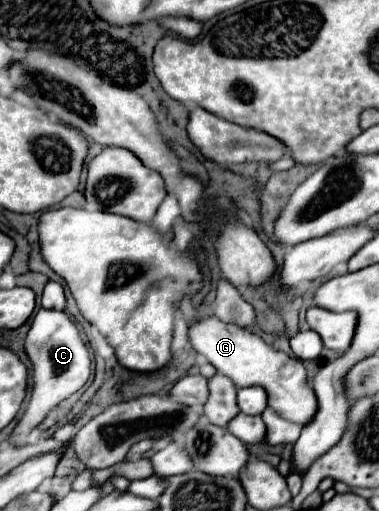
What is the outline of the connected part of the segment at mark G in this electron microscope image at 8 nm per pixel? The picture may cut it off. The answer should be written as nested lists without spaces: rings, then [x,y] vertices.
[[[208,316],[188,326],[188,338],[198,354],[202,354],[218,372],[234,380],[236,388],[246,388],[250,384],[264,386],[268,392],[268,406],[274,408],[282,418],[300,424],[306,424],[314,418],[318,404],[316,394],[308,384],[304,364],[284,352],[274,350],[250,328],[226,324],[216,316]]]

